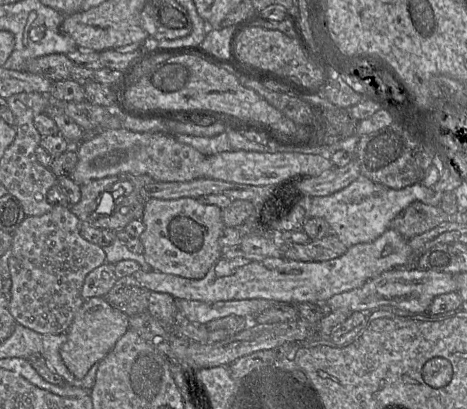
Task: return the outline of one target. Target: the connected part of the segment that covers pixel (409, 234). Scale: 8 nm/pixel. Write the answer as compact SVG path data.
M415 201L392 220L389 228L395 229L409 240L451 219L440 206Z

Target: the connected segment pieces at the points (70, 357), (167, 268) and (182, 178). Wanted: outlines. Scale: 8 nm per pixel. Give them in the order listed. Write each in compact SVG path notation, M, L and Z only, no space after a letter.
M104 297L85 300L66 331L67 340L60 349L62 360L69 371L78 379L84 378L90 368L99 363L126 333L128 320L128 315L112 307Z
M191 197L174 200L150 198L144 203L142 221L145 229L139 239L144 246L144 258L152 270L198 280L205 277L209 269L224 253L219 245L219 238L225 225L222 220L222 210L216 205L203 204Z
M125 128L108 129L95 137L86 137L75 147L78 162L70 178L79 185L114 175L148 175L156 182L187 182L202 178L207 157L190 145L164 133L140 133Z

